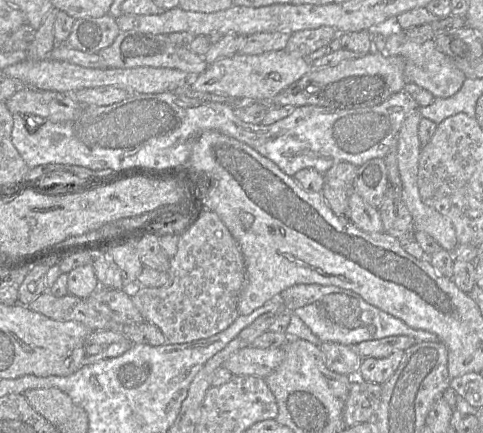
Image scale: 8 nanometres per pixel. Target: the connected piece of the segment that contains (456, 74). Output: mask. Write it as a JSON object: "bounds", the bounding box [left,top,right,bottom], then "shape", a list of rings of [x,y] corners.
{"bounds":[384,29,466,98],"shape":[[[394,29],[386,39],[384,52],[388,55],[403,57],[406,62],[404,69],[406,80],[429,91],[434,98],[453,96],[466,80],[463,71],[452,58],[437,49],[434,40],[418,43],[411,40],[404,31]]]}

